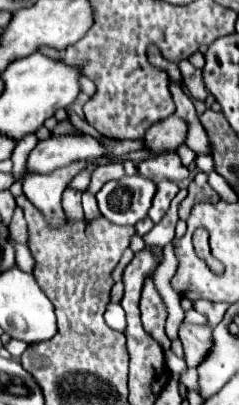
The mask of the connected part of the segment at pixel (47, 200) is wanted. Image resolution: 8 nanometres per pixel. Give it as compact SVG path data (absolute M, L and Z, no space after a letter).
M141 148L137 152L125 154L125 156L101 156L101 158L89 158L89 160L79 160L71 162L59 170L53 170L49 174L39 174L39 172L27 172L23 180L23 194L45 214L45 218L59 226L63 224L63 208L61 208L61 194L69 186L69 182L81 174L87 166L107 166L107 164L117 164L117 162L137 162L137 160L147 160L151 158L151 152L147 148Z

